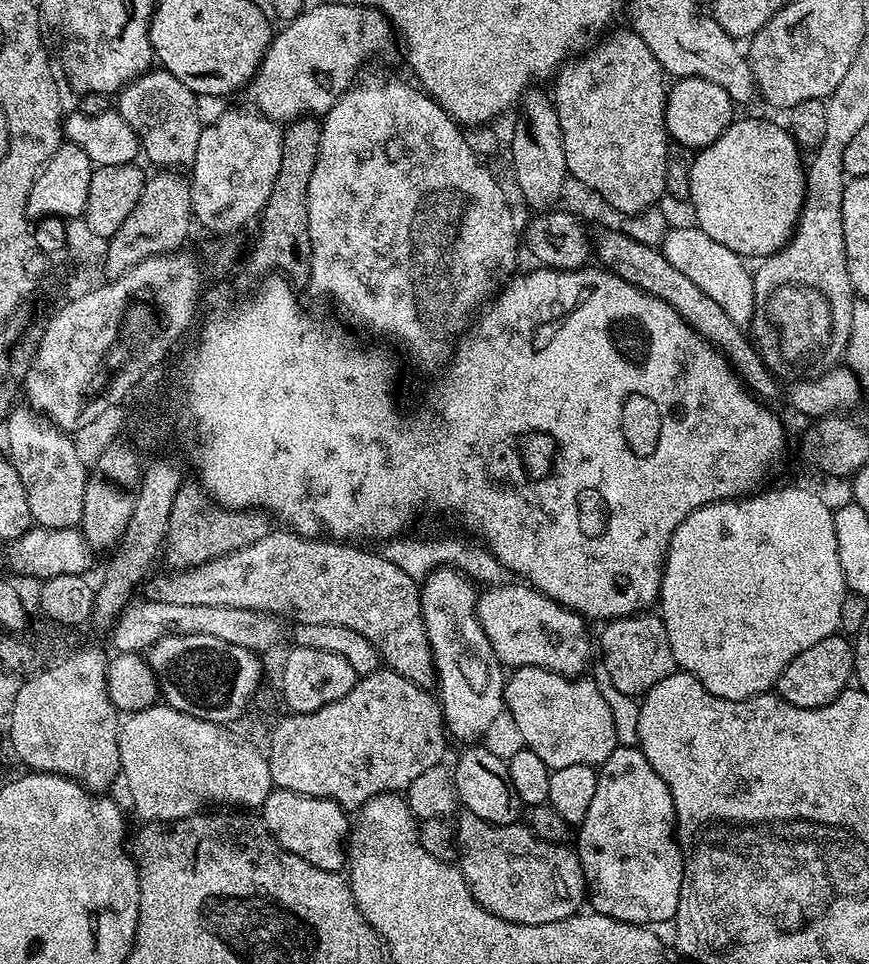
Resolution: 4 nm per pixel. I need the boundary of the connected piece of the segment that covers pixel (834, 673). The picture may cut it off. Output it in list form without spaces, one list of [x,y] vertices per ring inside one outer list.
[[[837,634],[822,638],[822,642],[810,646],[810,650],[802,650],[802,654],[798,654],[798,658],[794,658],[794,662],[790,662],[790,666],[786,666],[786,670],[782,670],[777,678],[775,695],[803,708],[821,708],[834,702],[834,698],[838,698],[838,694],[842,694],[853,679],[853,647],[853,641],[849,637]]]

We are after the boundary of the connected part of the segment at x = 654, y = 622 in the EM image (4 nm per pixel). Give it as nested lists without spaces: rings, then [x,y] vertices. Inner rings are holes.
[[[656,614],[623,616],[603,625],[598,640],[598,652],[604,655],[604,672],[608,680],[624,696],[643,697],[662,678],[677,671],[676,659],[670,650],[670,638],[666,638],[666,626]]]

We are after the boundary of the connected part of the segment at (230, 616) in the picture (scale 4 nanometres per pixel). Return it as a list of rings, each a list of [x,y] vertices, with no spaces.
[[[141,599],[130,602],[113,621],[110,638],[113,649],[119,652],[144,652],[156,641],[182,634],[210,634],[231,645],[262,652],[282,634],[283,622],[277,615],[234,607],[194,606],[194,604],[167,604]]]

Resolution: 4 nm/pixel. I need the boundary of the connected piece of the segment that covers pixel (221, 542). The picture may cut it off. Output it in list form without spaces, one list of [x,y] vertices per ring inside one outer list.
[[[185,479],[174,498],[174,506],[170,506],[168,533],[164,535],[162,560],[169,564],[169,569],[190,569],[196,564],[205,564],[208,560],[218,559],[228,552],[238,551],[242,547],[253,545],[258,538],[263,538],[274,528],[269,513],[255,508],[224,508],[209,496],[200,484],[199,479]]]

